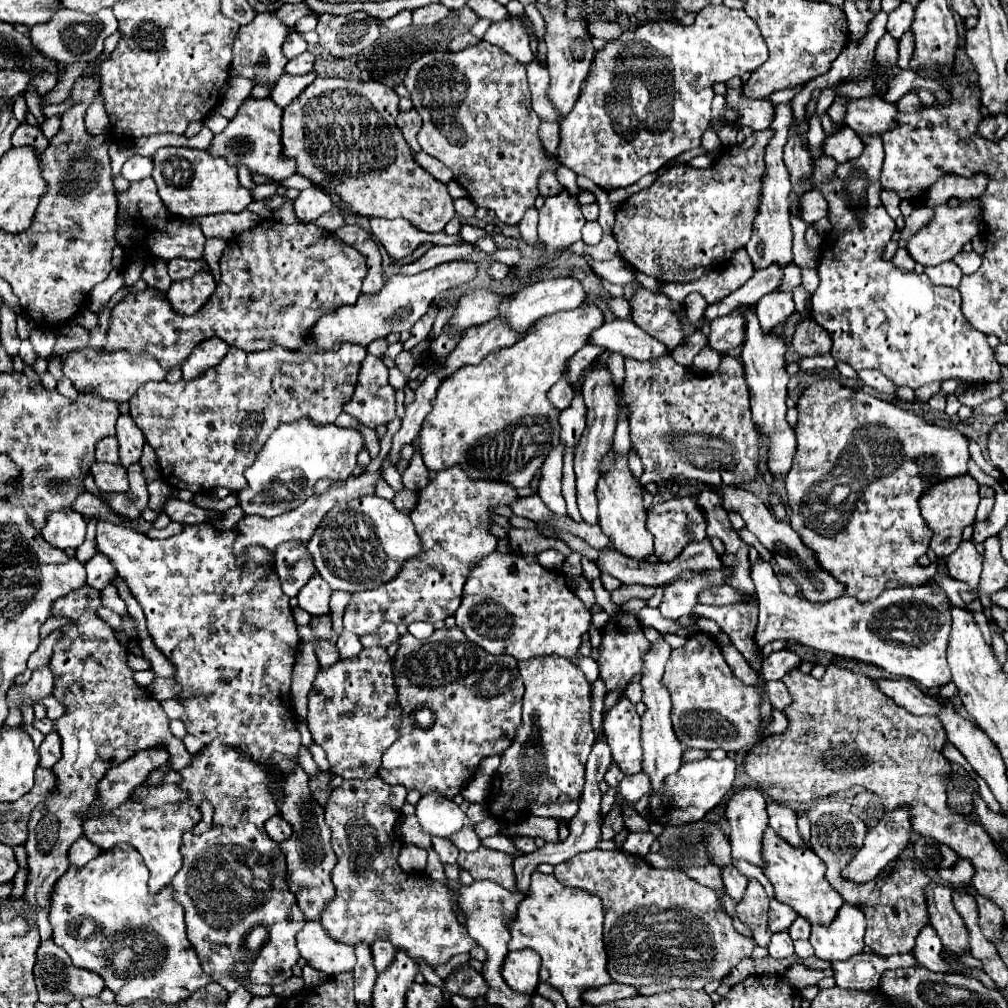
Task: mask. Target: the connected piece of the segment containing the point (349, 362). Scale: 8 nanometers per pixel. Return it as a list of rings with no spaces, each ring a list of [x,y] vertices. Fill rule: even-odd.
[[[344,342],[338,350],[314,350],[308,354],[284,346],[272,346],[260,352],[230,348],[220,364],[208,368],[194,380],[178,380],[176,384],[166,380],[142,384],[128,402],[130,416],[154,448],[162,472],[160,478],[170,488],[200,494],[224,486],[232,492],[242,492],[248,486],[244,472],[256,462],[266,440],[282,422],[296,420],[298,416],[310,416],[318,422],[334,422],[338,418],[356,390],[360,364],[366,354],[364,346],[350,342]]]

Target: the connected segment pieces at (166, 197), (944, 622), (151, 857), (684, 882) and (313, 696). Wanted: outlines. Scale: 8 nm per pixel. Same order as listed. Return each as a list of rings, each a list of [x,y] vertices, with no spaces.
[[[160,148],[152,156],[154,172],[152,178],[158,186],[158,194],[166,208],[178,218],[192,218],[204,214],[242,212],[252,202],[250,190],[238,182],[236,168],[230,168],[226,160],[208,156],[206,150],[192,148]]]
[[[758,558],[750,566],[750,576],[758,592],[758,648],[772,640],[796,640],[818,652],[872,662],[896,678],[910,678],[924,688],[940,688],[952,680],[946,660],[950,636],[950,600],[944,590],[930,586],[892,588],[878,600],[858,602],[852,596],[840,596],[826,604],[814,604],[804,598],[790,598],[780,590],[780,580],[770,562]]]
[[[130,798],[114,812],[108,812],[98,820],[86,820],[84,836],[94,844],[98,844],[100,848],[114,848],[120,842],[134,846],[150,870],[150,880],[148,880],[150,894],[158,894],[162,888],[166,888],[172,882],[172,878],[182,866],[182,854],[180,854],[182,834],[192,830],[198,822],[200,822],[198,808],[190,808],[186,804],[182,806],[166,804],[162,808],[148,810],[142,804],[136,804],[134,798]]]
[[[590,850],[572,856],[570,860],[554,866],[554,876],[566,886],[586,888],[604,902],[604,944],[608,952],[608,972],[614,982],[634,984],[640,994],[670,992],[676,988],[702,990],[706,982],[728,976],[730,970],[754,950],[754,940],[736,932],[732,918],[718,912],[718,898],[712,888],[688,878],[682,870],[664,870],[650,866],[642,856],[628,852]]]
[[[366,648],[362,650],[354,660],[340,660],[336,662],[334,666],[330,668],[320,668],[318,676],[316,676],[316,682],[312,686],[312,692],[308,696],[308,728],[310,728],[310,734],[314,738],[316,744],[320,744],[326,752],[326,758],[330,762],[330,770],[342,778],[360,778],[360,780],[368,780],[370,776],[374,776],[378,772],[378,764],[380,764],[380,756],[382,752],[386,750],[386,746],[394,744],[396,740],[396,730],[394,730],[394,724],[398,722],[398,714],[400,714],[400,704],[398,704],[398,696],[396,696],[396,688],[394,688],[394,678],[392,678],[392,660],[388,658],[386,650],[384,648]]]

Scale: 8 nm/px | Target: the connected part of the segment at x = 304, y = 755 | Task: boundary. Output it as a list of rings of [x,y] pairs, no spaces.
[[[300,746],[300,752],[298,752],[298,760],[300,760],[300,766],[308,772],[308,776],[314,776],[314,772],[318,770],[318,766],[316,766],[316,762],[312,760],[312,754],[308,752],[308,748],[306,746]]]

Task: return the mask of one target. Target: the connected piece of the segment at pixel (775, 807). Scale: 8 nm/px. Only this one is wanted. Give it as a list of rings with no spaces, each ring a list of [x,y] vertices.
[[[768,804],[768,816],[770,816],[770,826],[772,830],[782,838],[786,840],[790,846],[794,848],[808,848],[804,838],[800,836],[798,832],[798,826],[796,826],[796,812],[790,810],[788,806],[782,806],[782,804]]]

